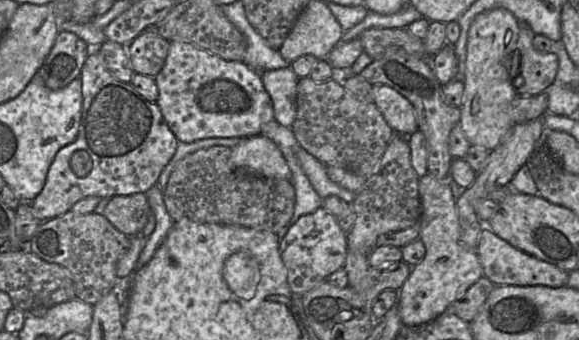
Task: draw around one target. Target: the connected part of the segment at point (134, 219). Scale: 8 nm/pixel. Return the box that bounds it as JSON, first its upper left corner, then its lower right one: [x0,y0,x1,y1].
[94,193,151,237]

